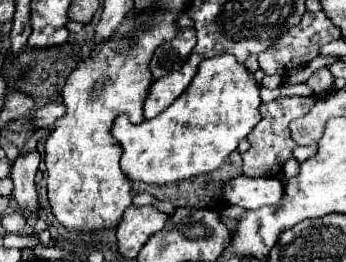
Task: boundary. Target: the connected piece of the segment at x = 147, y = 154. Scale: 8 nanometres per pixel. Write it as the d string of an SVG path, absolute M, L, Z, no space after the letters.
M217 55L205 59L191 85L173 101L169 109L141 125L129 123L123 113L115 119L113 137L121 143L121 169L131 181L153 185L191 179L217 169L239 141L261 121L259 115L259 83L233 55Z

